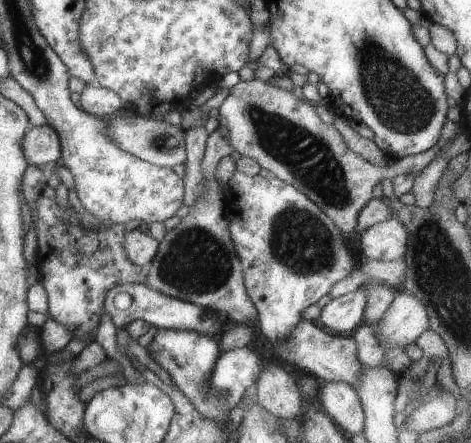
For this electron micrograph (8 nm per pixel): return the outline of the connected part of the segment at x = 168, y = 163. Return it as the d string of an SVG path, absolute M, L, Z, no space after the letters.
M130 113L112 115L108 118L107 125L109 125L107 133L111 135L111 139L123 151L131 153L138 159L167 168L184 164L187 160L185 131L180 126L170 125L164 121L155 121L155 119L135 117Z

